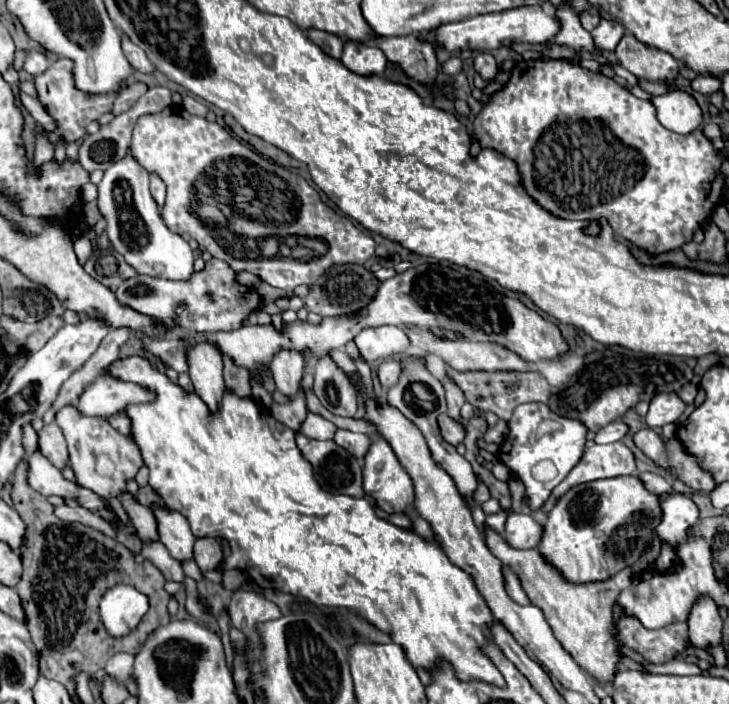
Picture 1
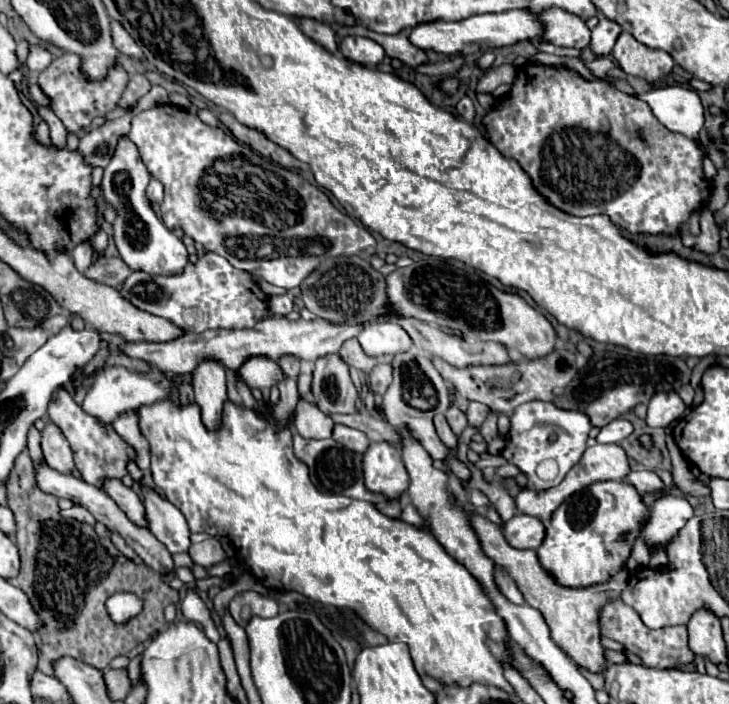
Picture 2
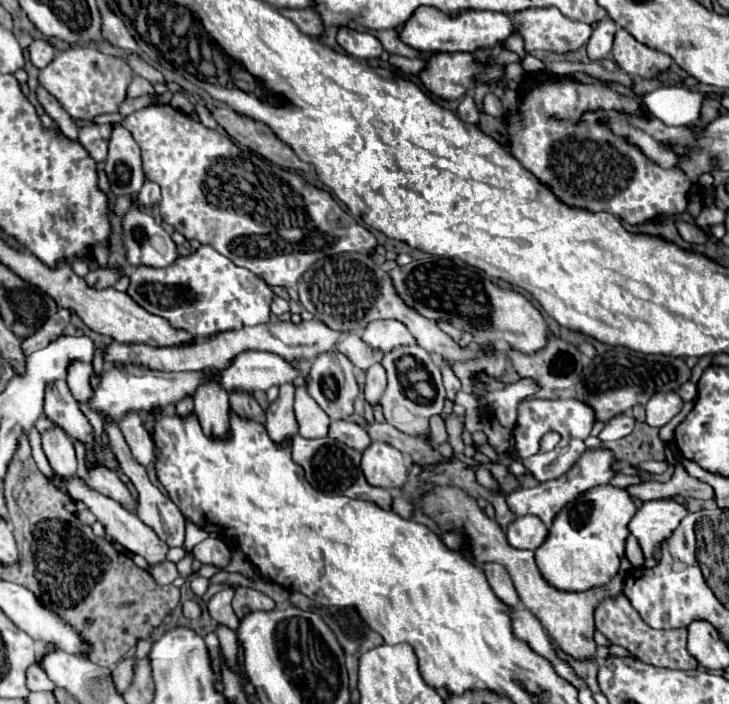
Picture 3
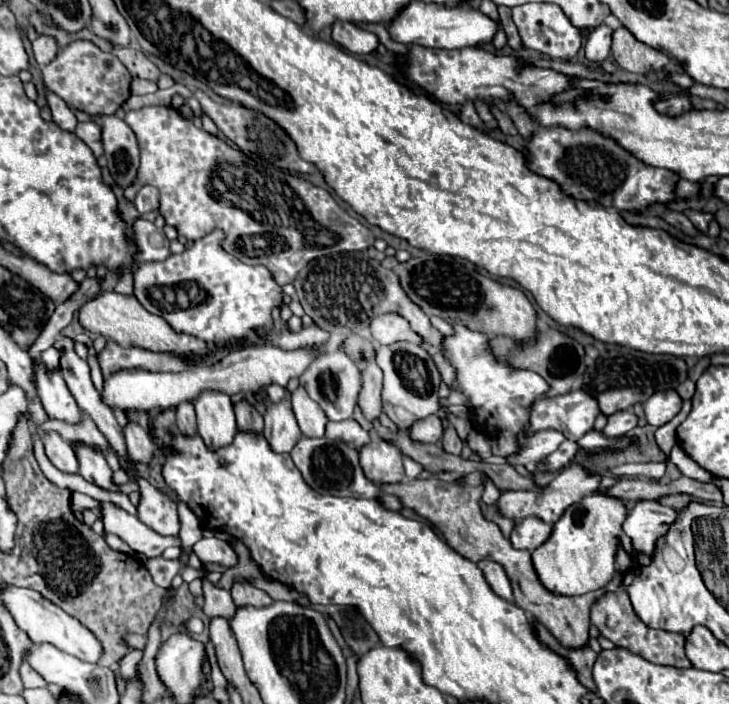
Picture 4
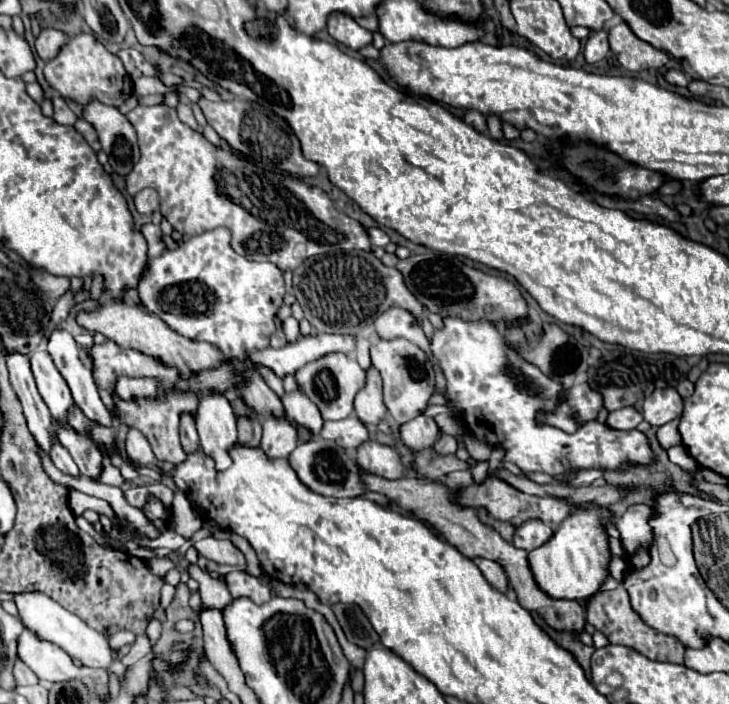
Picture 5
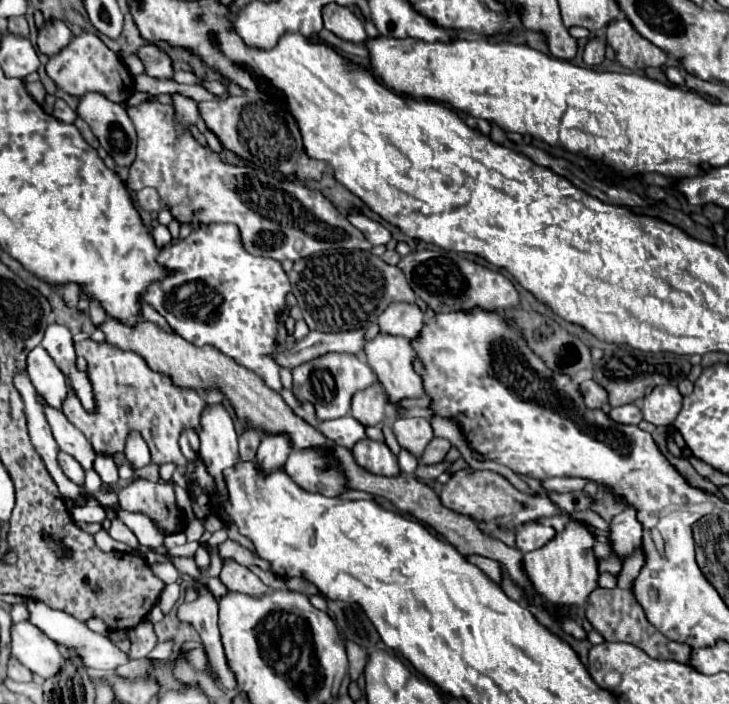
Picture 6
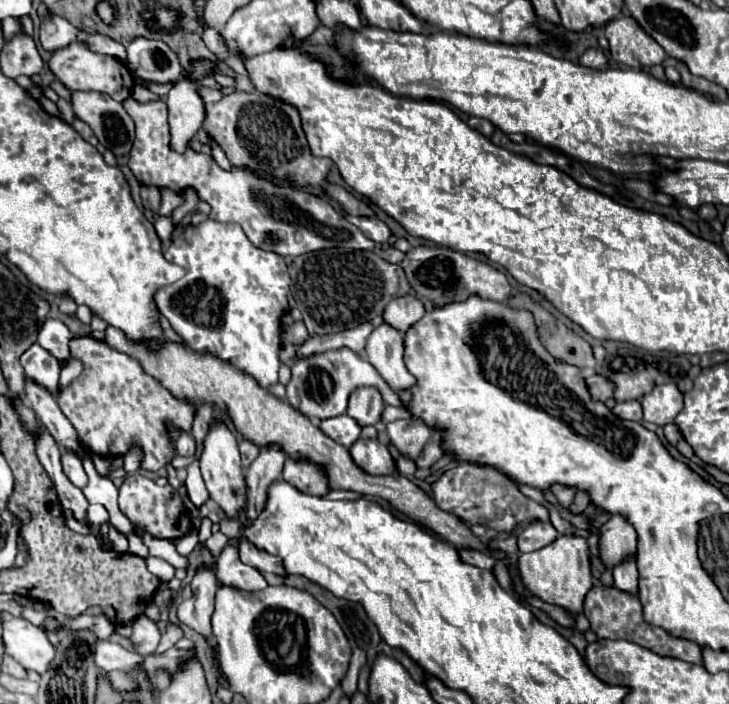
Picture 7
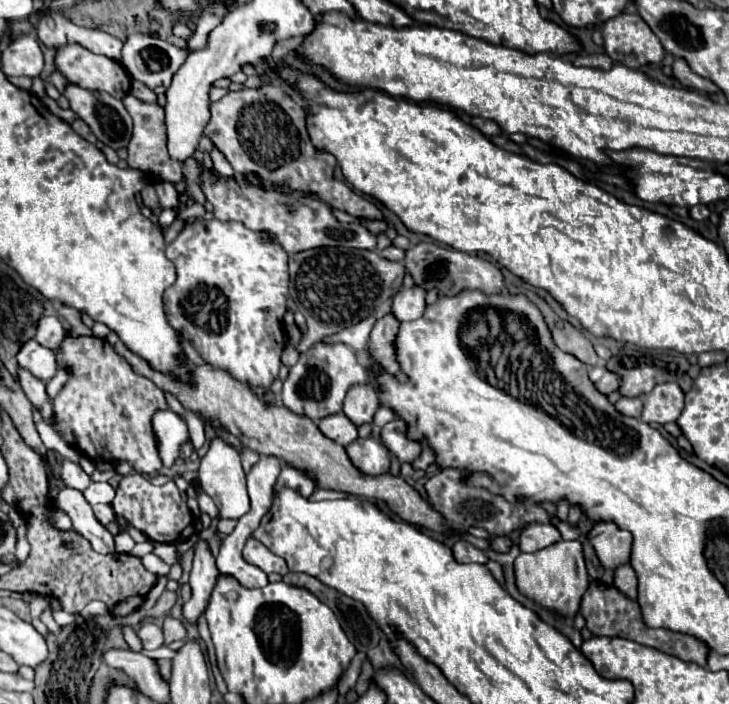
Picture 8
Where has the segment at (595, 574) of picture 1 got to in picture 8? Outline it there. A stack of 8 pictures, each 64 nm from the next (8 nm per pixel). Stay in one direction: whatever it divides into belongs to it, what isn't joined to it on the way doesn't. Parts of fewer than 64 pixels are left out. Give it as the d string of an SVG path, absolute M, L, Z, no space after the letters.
M560 540L534 554L520 554L514 562L518 590L536 604L558 612L564 618L574 618L580 610L582 594L588 588L588 574L578 540Z

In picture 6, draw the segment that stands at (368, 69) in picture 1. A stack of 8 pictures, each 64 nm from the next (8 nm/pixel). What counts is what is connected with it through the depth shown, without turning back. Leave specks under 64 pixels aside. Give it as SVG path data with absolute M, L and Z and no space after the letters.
M326 4L326 8L322 8L322 18L324 28L328 28L340 38L346 38L356 44L362 44L368 38L362 22L352 8L342 8L340 4Z

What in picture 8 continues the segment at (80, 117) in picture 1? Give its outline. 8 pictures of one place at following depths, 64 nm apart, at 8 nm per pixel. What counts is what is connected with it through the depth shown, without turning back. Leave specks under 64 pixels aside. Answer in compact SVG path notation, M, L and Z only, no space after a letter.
M66 44L56 52L56 68L68 82L88 90L102 90L114 98L124 98L130 90L130 76L120 62L98 56L80 44Z

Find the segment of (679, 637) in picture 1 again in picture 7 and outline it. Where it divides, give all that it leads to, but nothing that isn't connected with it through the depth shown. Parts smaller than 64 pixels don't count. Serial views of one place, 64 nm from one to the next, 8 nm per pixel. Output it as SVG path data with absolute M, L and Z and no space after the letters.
M594 584L592 590L586 594L584 600L584 614L590 620L590 628L598 638L610 638L610 640L628 640L636 642L660 656L672 656L690 664L702 664L702 648L686 638L670 636L666 630L658 626L650 626L642 620L642 604L636 596L630 596L618 588L606 588L602 584Z

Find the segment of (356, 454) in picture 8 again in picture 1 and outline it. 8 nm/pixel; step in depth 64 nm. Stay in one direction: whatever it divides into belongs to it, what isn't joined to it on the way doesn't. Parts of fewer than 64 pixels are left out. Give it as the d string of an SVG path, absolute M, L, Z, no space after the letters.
M384 438L374 440L368 454L366 454L366 462L364 462L364 492L368 496L372 496L378 504L380 510L384 510L386 514L392 512L406 512L408 506L412 506L414 502L414 486L412 480L408 476L408 472L402 468L402 464L398 462L394 450L388 446L388 442Z

